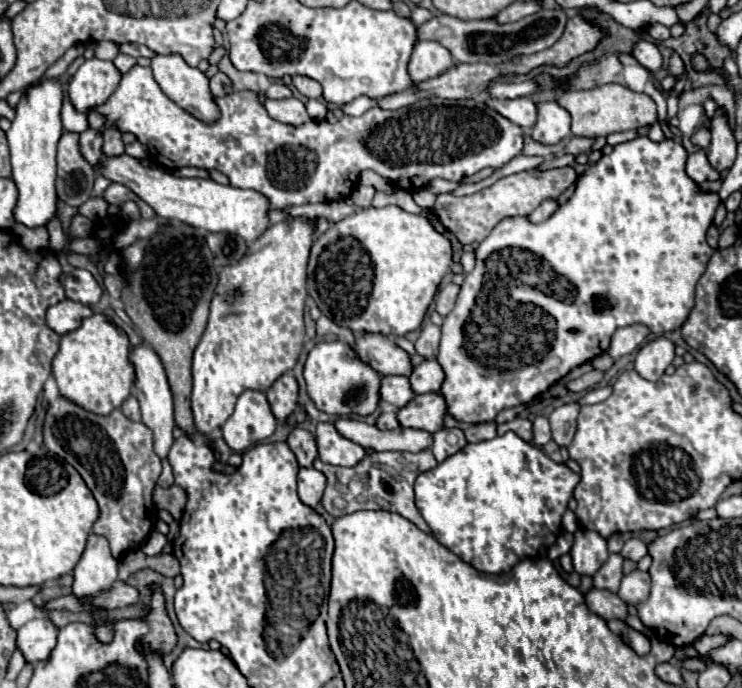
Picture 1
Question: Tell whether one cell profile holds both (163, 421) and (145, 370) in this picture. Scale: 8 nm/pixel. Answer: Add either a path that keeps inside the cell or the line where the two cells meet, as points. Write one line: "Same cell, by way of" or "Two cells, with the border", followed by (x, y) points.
Same cell, by way of (151, 397)

